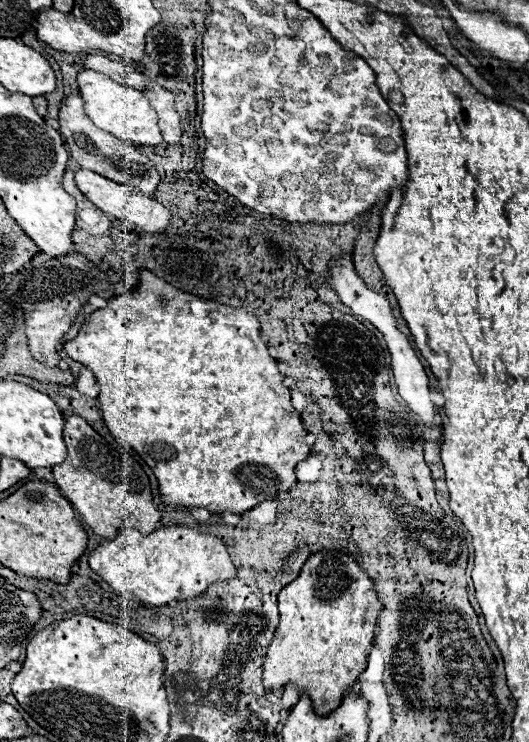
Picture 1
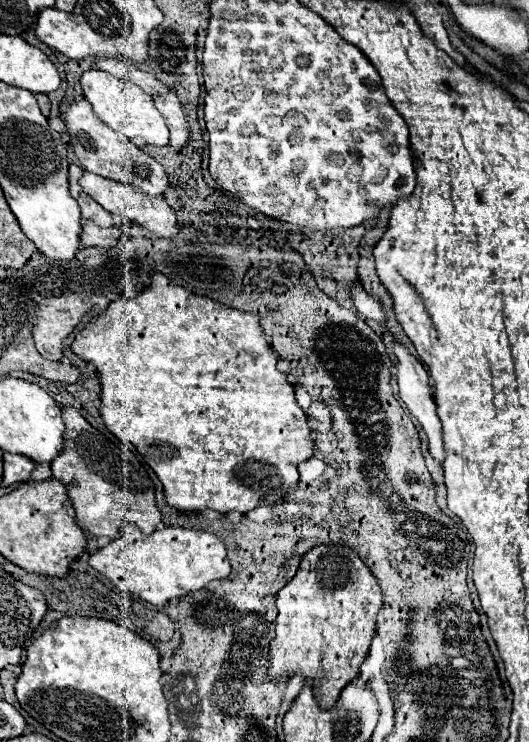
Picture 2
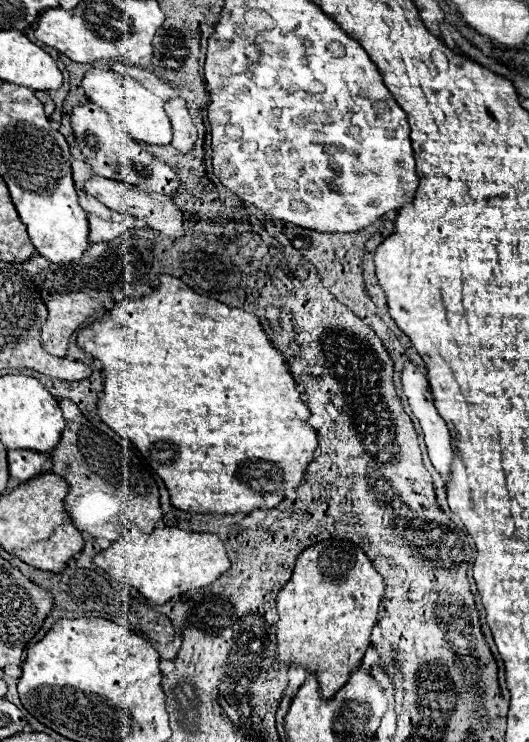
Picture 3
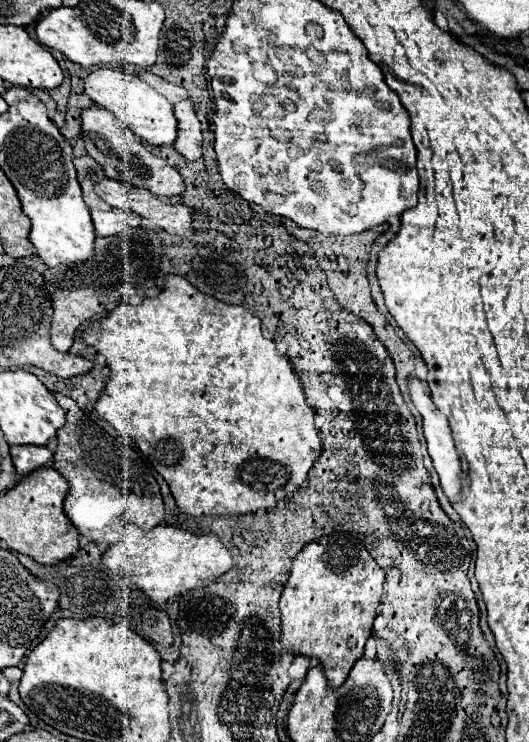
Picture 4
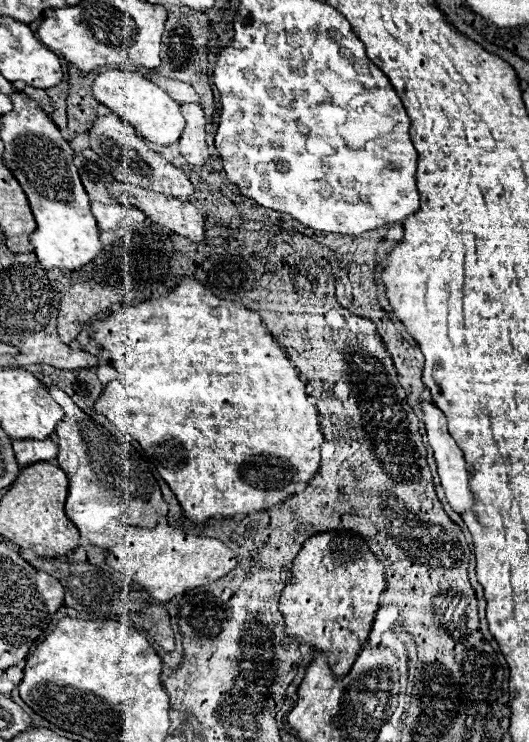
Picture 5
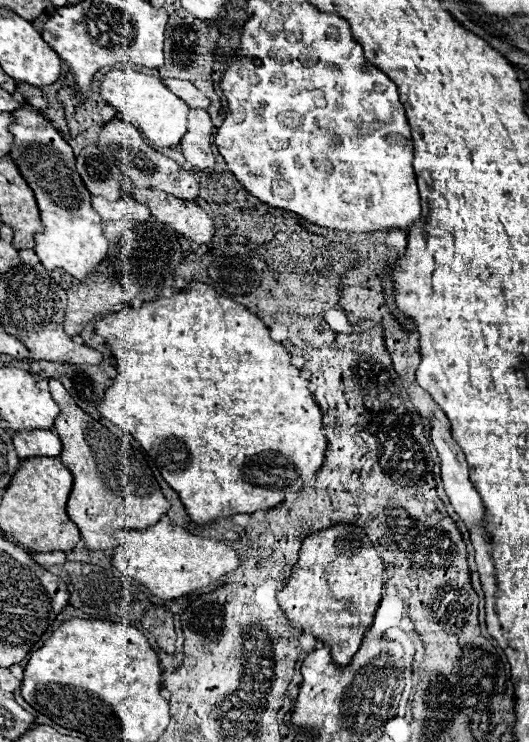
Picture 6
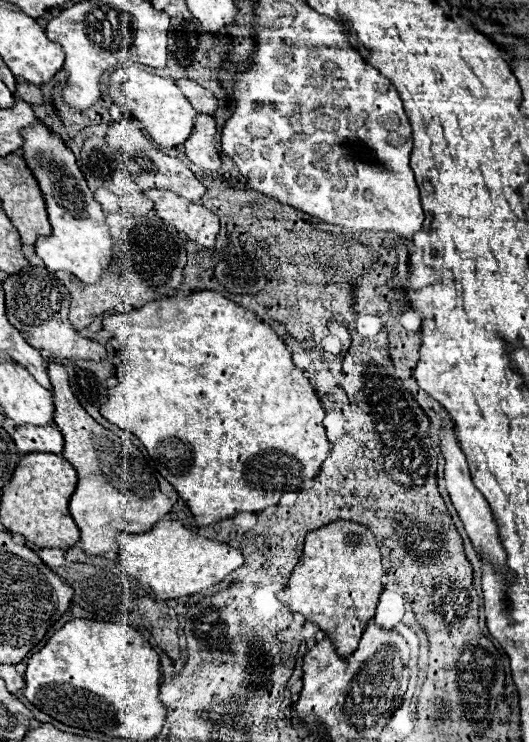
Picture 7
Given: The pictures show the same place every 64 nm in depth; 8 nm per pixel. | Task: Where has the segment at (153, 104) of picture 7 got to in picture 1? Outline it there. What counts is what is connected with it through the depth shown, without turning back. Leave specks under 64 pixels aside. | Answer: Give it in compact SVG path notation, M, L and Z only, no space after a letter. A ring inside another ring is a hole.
M82 70L78 74L78 86L86 104L86 112L98 128L136 146L158 146L164 142L158 126L158 114L154 112L154 108L150 106L150 102L140 90L126 84L118 84L106 74L98 74L90 70Z

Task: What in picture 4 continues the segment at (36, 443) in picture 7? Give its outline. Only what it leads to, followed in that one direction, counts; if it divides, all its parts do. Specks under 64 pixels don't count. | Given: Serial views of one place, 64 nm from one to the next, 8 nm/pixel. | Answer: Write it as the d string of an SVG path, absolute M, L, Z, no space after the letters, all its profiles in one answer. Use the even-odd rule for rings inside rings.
M28 444L28 446L12 446L10 448L12 452L12 460L14 460L14 468L20 476L48 464L52 460L52 450L48 446L34 446L34 444Z

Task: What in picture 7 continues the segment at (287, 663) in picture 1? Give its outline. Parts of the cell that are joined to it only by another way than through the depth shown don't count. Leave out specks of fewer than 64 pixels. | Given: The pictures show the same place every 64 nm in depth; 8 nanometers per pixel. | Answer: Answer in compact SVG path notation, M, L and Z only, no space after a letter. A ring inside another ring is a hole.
M336 520L306 534L304 552L286 590L280 592L278 598L292 612L302 612L306 620L316 622L326 634L330 634L338 654L348 656L358 648L366 624L374 618L384 574L374 534L362 524Z

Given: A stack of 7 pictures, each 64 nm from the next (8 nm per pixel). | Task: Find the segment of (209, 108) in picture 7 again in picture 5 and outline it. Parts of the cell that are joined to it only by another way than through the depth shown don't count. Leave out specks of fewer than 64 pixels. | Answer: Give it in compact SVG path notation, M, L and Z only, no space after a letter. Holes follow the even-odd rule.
M152 74L148 76L152 82L156 82L160 88L164 88L176 102L196 102L196 104L202 104L202 96L196 94L196 90L186 84L186 82L180 82L180 80L172 80L172 78L164 78L164 76L158 76L158 74Z

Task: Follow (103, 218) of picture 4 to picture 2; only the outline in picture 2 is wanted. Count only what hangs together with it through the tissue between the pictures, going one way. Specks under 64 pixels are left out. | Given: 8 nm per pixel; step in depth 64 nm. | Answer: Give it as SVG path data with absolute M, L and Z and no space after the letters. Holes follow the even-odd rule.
M84 222L84 232L82 232L82 246L88 248L110 248L118 242L120 238L120 228L110 226L110 228L100 228L96 222Z

